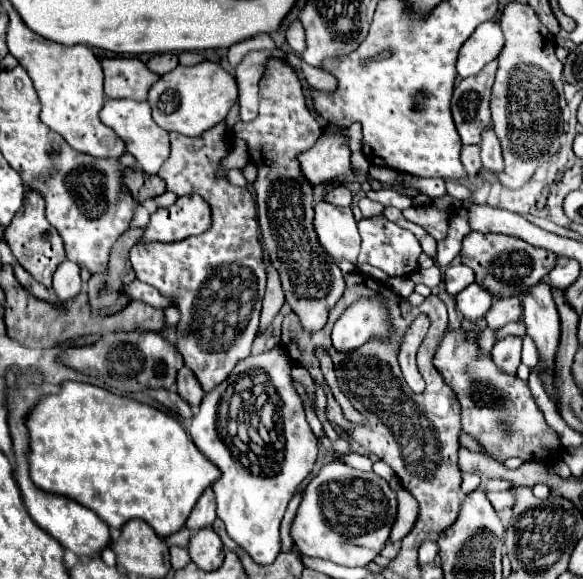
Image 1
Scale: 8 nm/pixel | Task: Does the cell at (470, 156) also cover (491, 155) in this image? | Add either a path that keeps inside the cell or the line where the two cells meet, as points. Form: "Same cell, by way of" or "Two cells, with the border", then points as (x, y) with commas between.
Two cells, with the border (479, 144), (479, 146), (481, 147), (480, 155), (483, 168)

